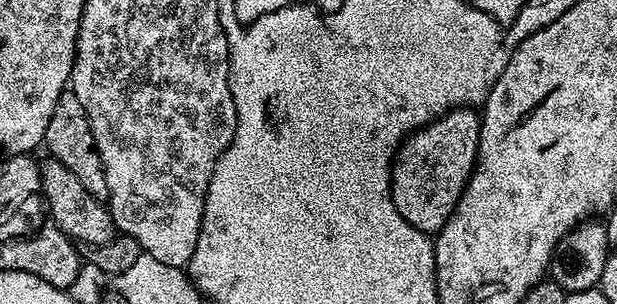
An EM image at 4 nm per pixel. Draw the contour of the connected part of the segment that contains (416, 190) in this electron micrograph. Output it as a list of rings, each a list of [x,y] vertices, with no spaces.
[[[474,107],[453,108],[404,139],[397,159],[391,166],[391,201],[393,206],[397,206],[397,214],[401,214],[409,226],[428,234],[438,234],[455,213],[461,194],[475,170],[475,159],[479,153],[480,119],[480,113]]]

